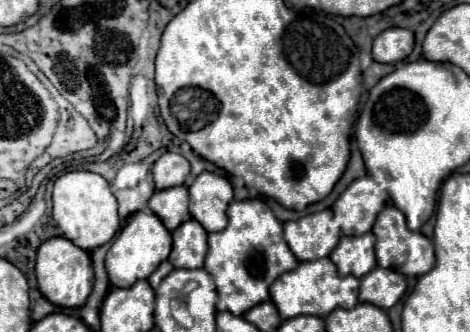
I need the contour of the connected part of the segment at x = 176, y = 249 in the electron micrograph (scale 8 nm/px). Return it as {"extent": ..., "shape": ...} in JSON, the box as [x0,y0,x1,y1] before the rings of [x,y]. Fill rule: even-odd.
{"extent":[169,220,207,268],"shape":[[[187,220],[173,232],[169,262],[175,268],[203,268],[207,254],[207,232],[197,220]]]}

